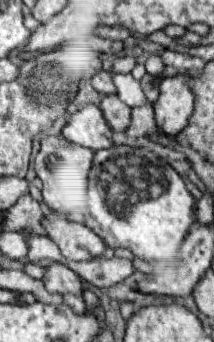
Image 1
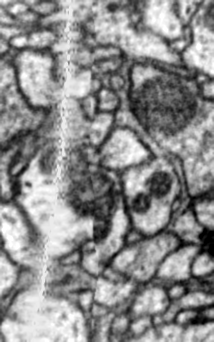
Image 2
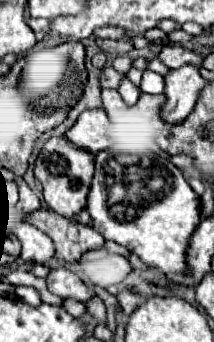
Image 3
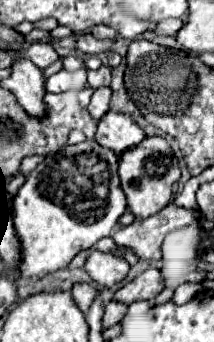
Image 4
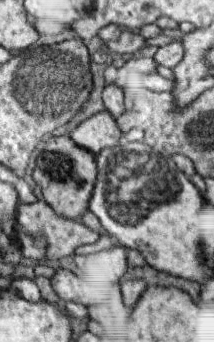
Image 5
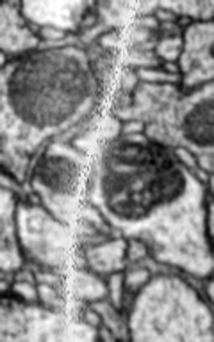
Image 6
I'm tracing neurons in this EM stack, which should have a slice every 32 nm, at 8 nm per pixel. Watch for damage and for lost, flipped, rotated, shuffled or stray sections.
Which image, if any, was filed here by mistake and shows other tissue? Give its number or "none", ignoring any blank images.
none

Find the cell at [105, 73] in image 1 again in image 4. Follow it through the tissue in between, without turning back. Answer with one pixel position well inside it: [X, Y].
[100, 78]

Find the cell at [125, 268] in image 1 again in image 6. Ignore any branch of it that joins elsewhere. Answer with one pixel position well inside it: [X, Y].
[107, 258]

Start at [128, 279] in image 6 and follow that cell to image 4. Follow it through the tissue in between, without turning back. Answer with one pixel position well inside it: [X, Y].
[83, 294]

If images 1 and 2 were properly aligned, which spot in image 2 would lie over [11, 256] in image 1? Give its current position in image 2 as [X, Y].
[203, 276]

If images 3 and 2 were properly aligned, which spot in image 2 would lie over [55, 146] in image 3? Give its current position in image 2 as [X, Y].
[159, 166]

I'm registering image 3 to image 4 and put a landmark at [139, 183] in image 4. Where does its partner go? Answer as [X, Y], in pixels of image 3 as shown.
[74, 183]

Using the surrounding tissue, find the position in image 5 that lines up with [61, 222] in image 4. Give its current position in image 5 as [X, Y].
[152, 222]

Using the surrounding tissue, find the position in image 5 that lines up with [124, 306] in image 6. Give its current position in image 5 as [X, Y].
[123, 313]

